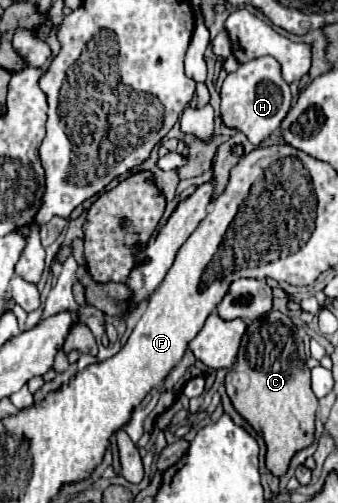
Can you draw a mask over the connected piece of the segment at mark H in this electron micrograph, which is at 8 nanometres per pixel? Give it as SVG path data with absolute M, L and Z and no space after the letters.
M258 57L248 63L242 63L238 71L228 73L224 79L222 91L222 121L226 127L242 131L250 143L258 145L270 133L274 133L280 121L290 109L290 85L282 79L280 63L274 57Z

